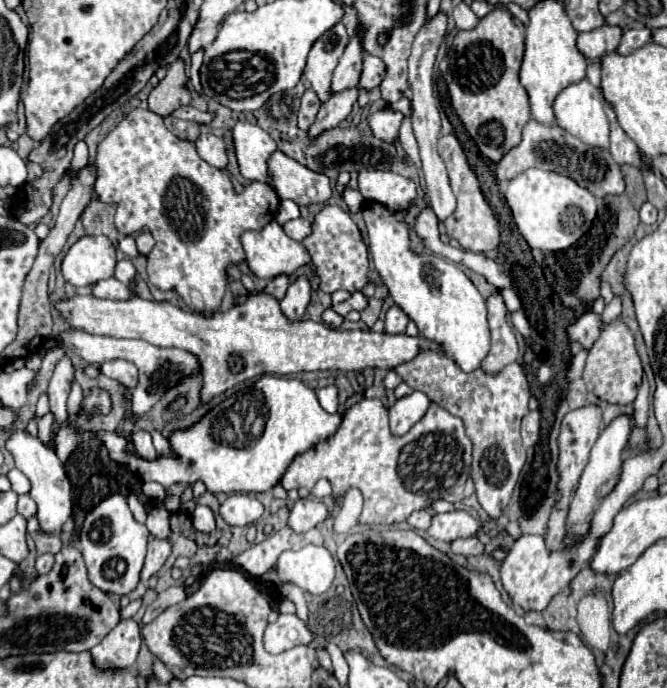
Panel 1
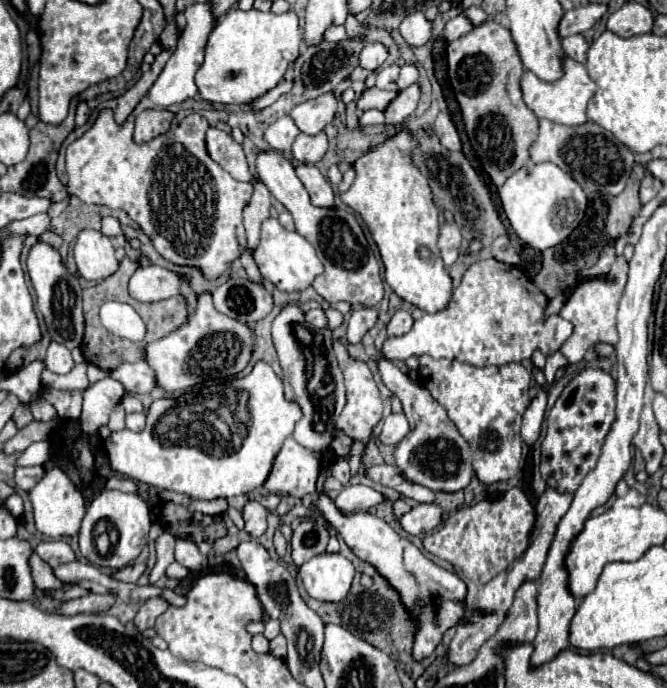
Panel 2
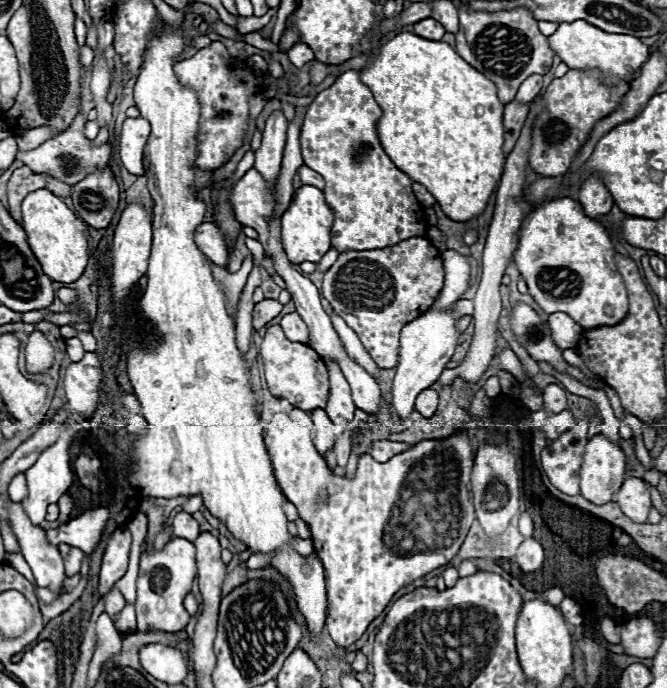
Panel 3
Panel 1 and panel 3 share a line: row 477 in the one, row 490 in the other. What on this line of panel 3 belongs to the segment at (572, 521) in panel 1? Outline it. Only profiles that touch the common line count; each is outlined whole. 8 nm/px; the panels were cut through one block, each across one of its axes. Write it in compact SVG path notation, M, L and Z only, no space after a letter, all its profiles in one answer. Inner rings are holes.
M594 436L586 446L580 470L580 494L598 506L610 502L612 494L618 492L624 482L624 470L626 456L622 448L606 436Z

